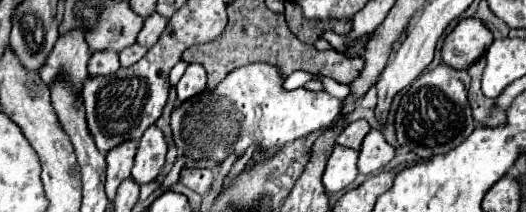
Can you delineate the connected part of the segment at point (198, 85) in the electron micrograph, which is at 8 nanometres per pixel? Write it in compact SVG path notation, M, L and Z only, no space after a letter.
M188 64L184 76L176 86L178 102L186 102L206 88L206 70L200 64Z

